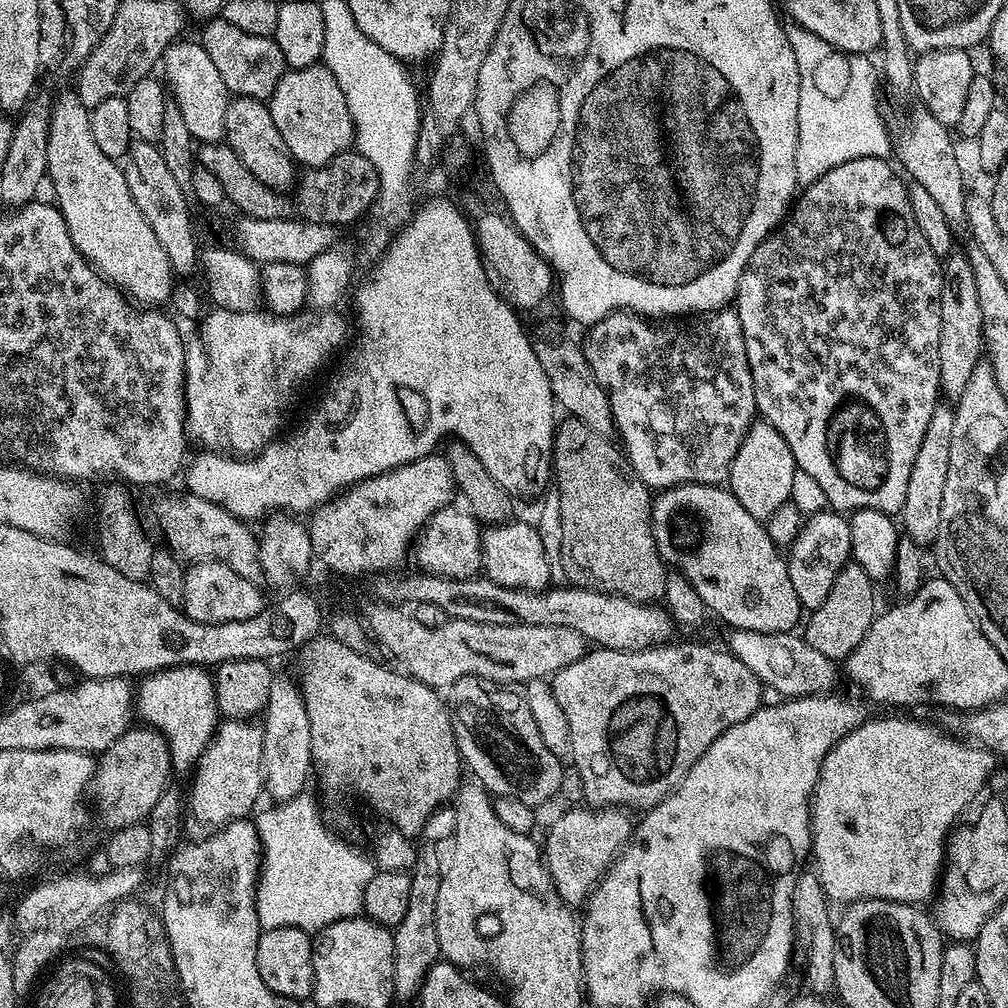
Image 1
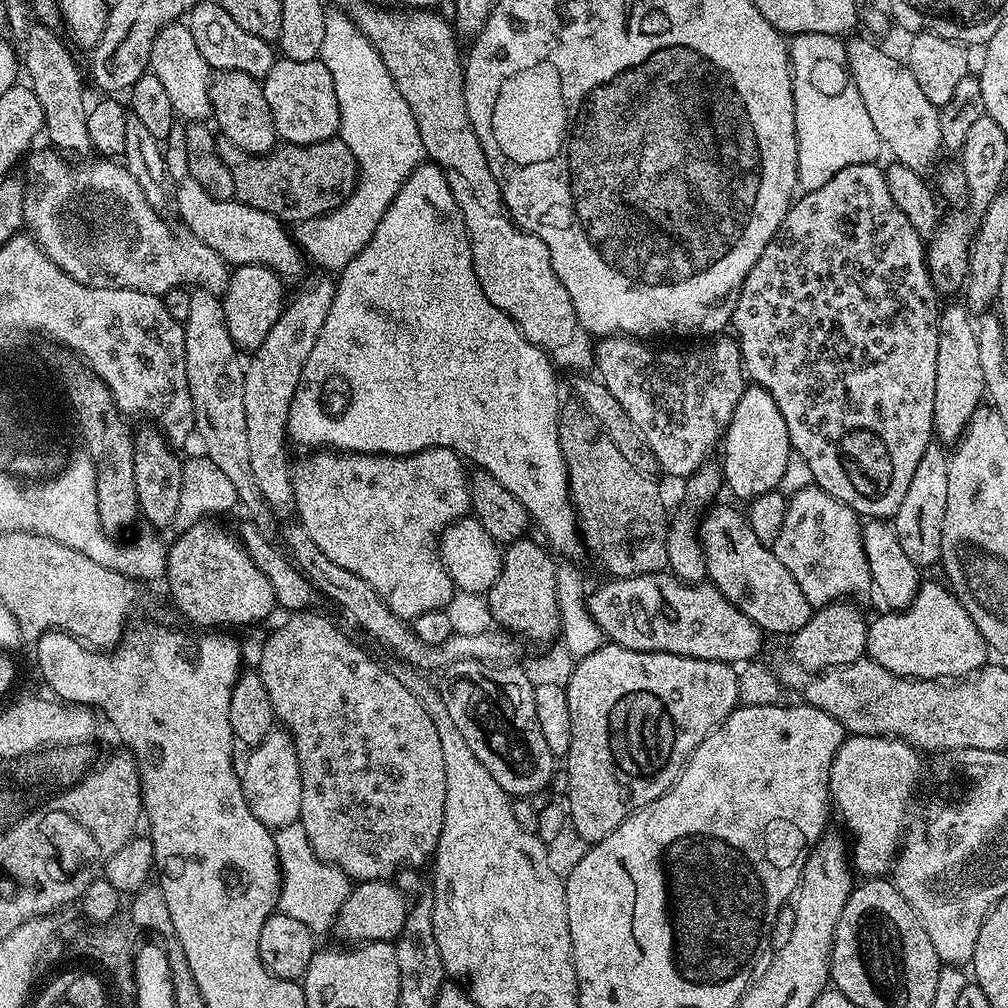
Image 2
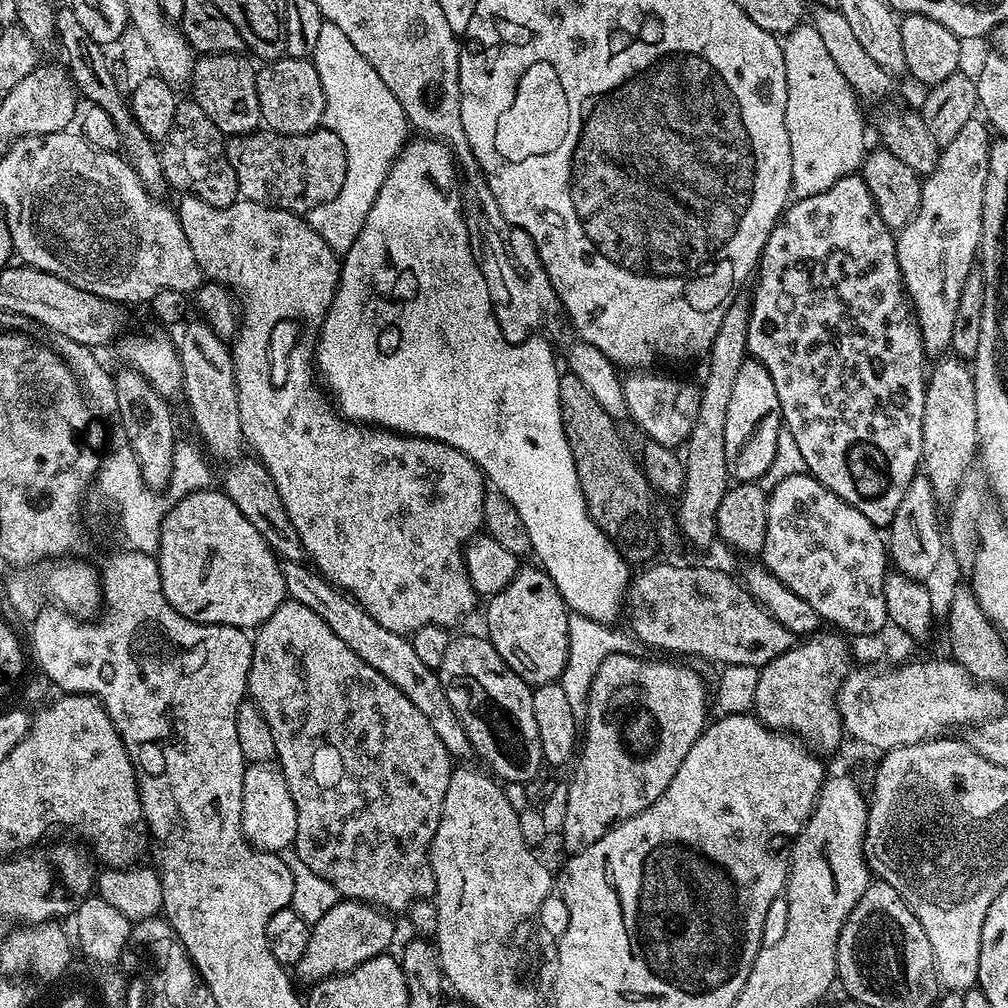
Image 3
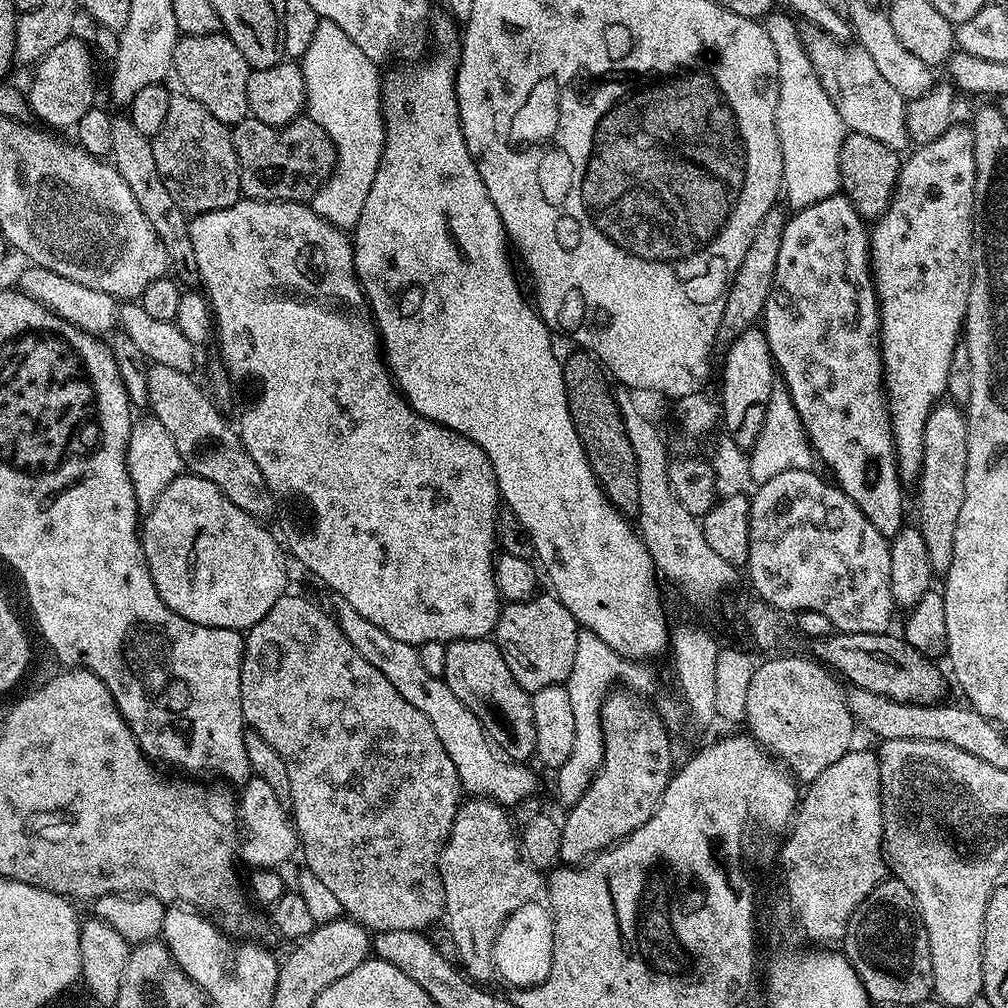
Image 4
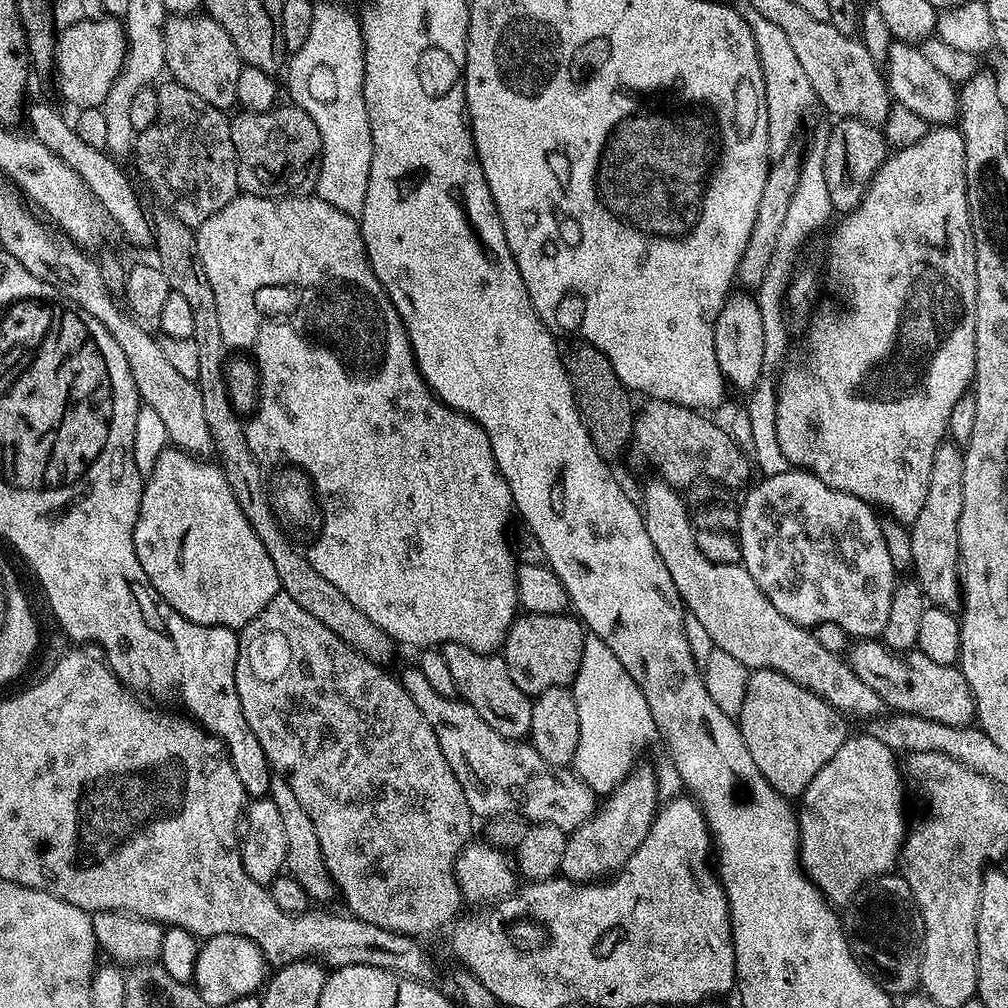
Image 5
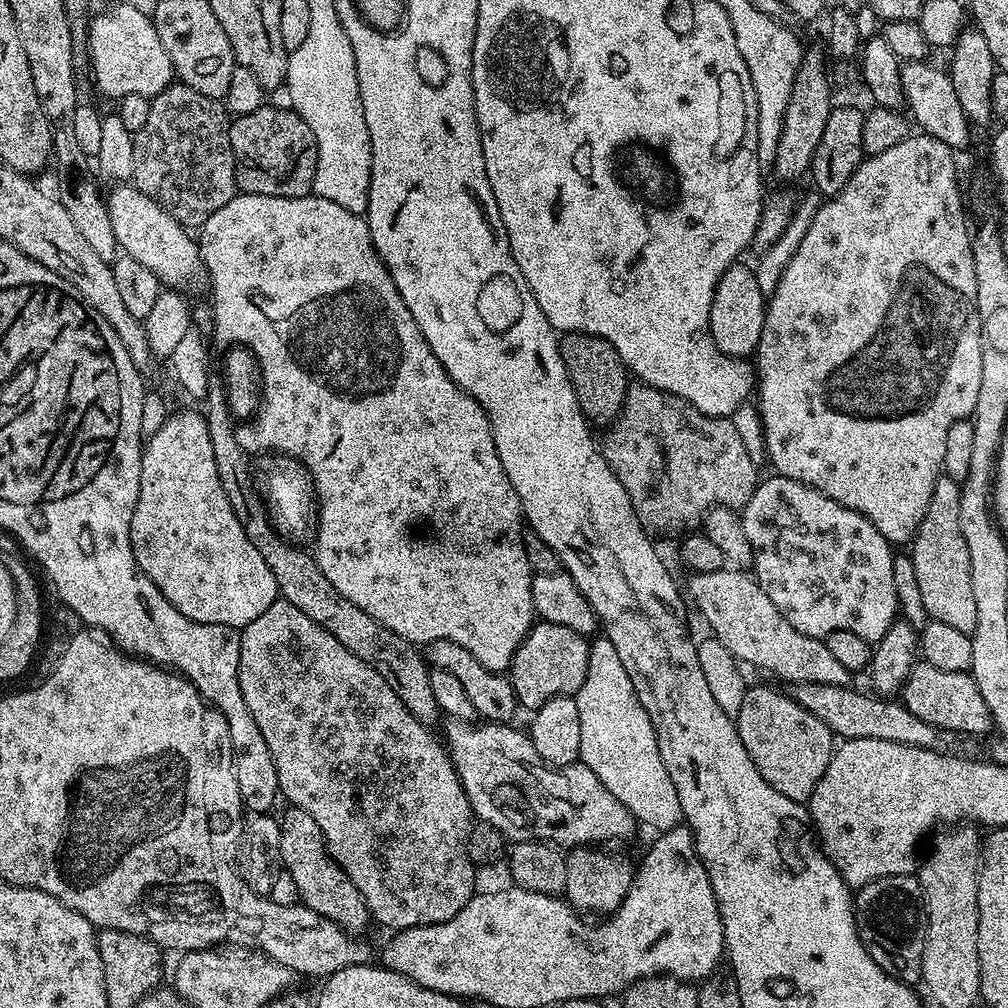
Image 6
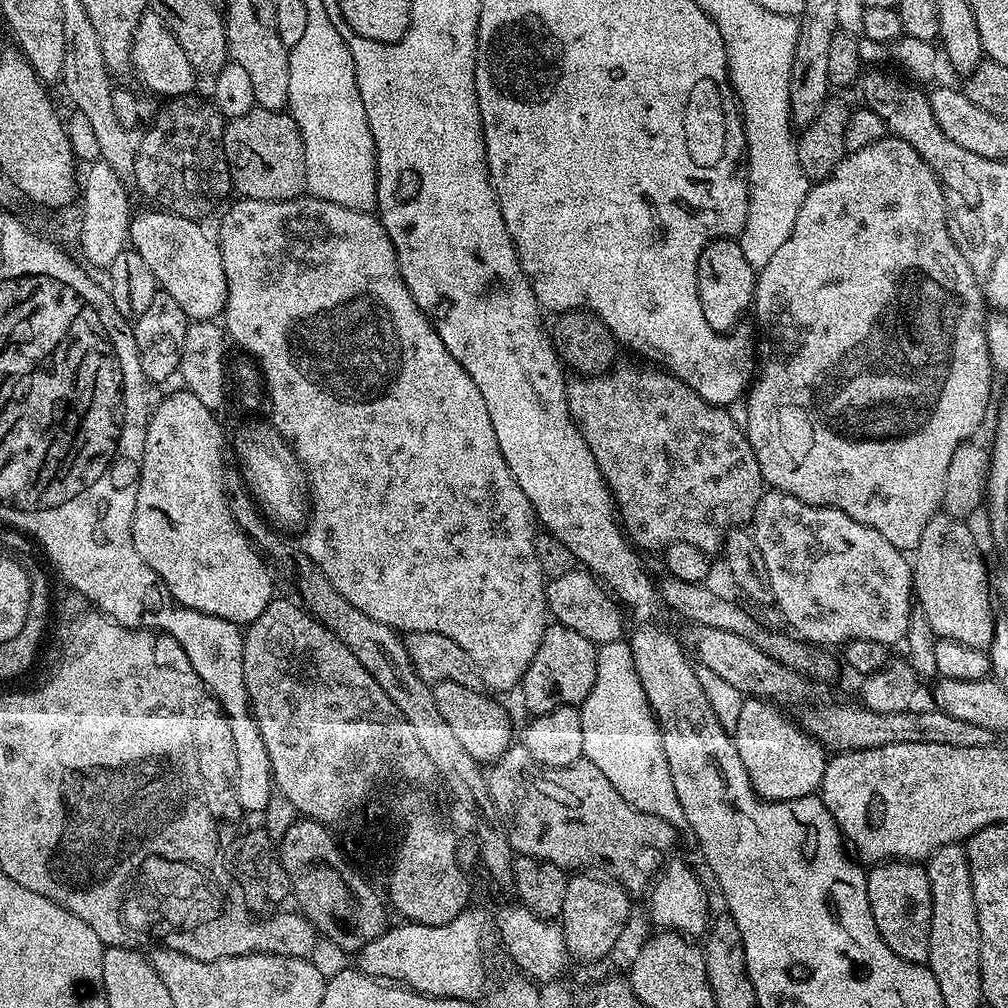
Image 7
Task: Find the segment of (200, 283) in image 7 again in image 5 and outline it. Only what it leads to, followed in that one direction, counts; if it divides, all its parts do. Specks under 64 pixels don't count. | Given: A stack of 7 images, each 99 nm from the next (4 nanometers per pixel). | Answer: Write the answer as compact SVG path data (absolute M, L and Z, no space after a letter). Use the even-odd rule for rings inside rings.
M36 100L27 105L26 108L26 124L30 127L30 135L38 142L42 142L42 146L46 146L55 156L62 162L66 162L66 166L70 166L70 170L74 170L74 174L78 174L86 182L86 186L94 194L94 198L98 198L98 202L108 211L111 223L120 227L120 232L132 244L148 244L153 243L152 238L152 221L149 213L144 213L142 205L136 201L136 192L132 189L130 181L124 177L123 172L116 164L117 161L105 149L89 146L87 142L82 142L82 138L78 138L75 127L71 123L64 121L64 116L52 104L47 104L44 100Z

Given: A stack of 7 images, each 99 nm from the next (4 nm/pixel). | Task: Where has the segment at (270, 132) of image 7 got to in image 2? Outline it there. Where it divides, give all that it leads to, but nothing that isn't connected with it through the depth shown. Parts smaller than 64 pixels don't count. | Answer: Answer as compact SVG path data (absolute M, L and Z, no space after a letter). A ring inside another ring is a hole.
M223 138L217 139L216 149L222 162L226 164L226 170L230 170L230 178L234 178L235 199L239 200L245 209L265 212L285 222L299 222L326 214L342 206L356 188L356 159L354 154L350 154L350 146L346 146L346 142L339 138L323 140L317 144L284 142L263 156L251 156L249 152L243 152L241 148L234 146L234 142Z

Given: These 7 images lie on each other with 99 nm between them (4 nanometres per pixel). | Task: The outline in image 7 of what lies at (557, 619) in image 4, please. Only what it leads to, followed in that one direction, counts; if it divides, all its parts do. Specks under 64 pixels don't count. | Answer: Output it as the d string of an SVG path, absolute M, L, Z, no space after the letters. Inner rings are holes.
M555 622L549 623L542 634L538 654L520 679L518 692L524 695L524 704L533 717L558 710L562 706L579 706L590 694L596 677L596 649L582 634Z

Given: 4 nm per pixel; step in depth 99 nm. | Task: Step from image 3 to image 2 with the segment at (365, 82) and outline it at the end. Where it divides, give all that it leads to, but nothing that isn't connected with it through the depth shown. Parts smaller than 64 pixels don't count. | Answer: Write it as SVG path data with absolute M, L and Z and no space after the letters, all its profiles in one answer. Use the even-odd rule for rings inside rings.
M347 11L326 15L326 38L322 38L319 60L334 78L334 94L338 94L340 107L339 139L350 146L358 169L356 188L342 206L321 216L301 220L295 225L294 239L301 253L320 268L329 268L332 274L353 260L372 240L382 214L394 202L398 190L406 178L425 159L422 138L418 134L418 122L406 106L406 98L398 94L386 62L374 50L374 46L358 30Z

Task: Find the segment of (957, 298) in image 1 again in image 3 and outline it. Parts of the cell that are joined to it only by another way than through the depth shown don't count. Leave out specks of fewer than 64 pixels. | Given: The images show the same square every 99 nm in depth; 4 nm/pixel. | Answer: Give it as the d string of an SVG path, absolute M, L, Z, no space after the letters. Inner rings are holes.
M944 354L939 357L936 365L931 365L926 376L924 393L926 406L922 410L922 474L934 486L934 494L941 505L951 505L952 499L958 494L960 487L966 482L964 476L968 466L977 459L978 449L978 406L974 402L974 378L972 368L955 354Z

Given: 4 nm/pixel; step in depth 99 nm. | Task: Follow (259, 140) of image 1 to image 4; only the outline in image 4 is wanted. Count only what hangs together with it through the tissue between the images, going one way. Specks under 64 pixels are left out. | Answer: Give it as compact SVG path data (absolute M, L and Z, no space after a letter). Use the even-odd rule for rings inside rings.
M223 31L214 34L198 34L197 36L181 35L174 46L172 72L180 79L180 84L184 87L181 89L190 98L202 102L202 106L206 106L206 110L210 110L210 114L214 114L214 118L218 118L218 122L223 124L235 126L238 122L249 119L250 113L246 102L246 82L249 71L246 58L242 58L238 46L234 46L234 42L230 42L230 38L224 35Z

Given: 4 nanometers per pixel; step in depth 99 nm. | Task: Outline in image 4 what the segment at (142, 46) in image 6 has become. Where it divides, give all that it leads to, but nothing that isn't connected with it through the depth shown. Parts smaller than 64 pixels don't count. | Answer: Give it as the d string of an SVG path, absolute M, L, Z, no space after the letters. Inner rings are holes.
M69 38L66 42L58 42L50 54L46 54L44 59L35 65L36 77L32 80L32 85L26 88L28 106L33 117L37 116L46 124L54 128L75 129L76 123L86 114L88 108L93 107L96 96L96 80L92 77L92 54L93 49L83 40Z

